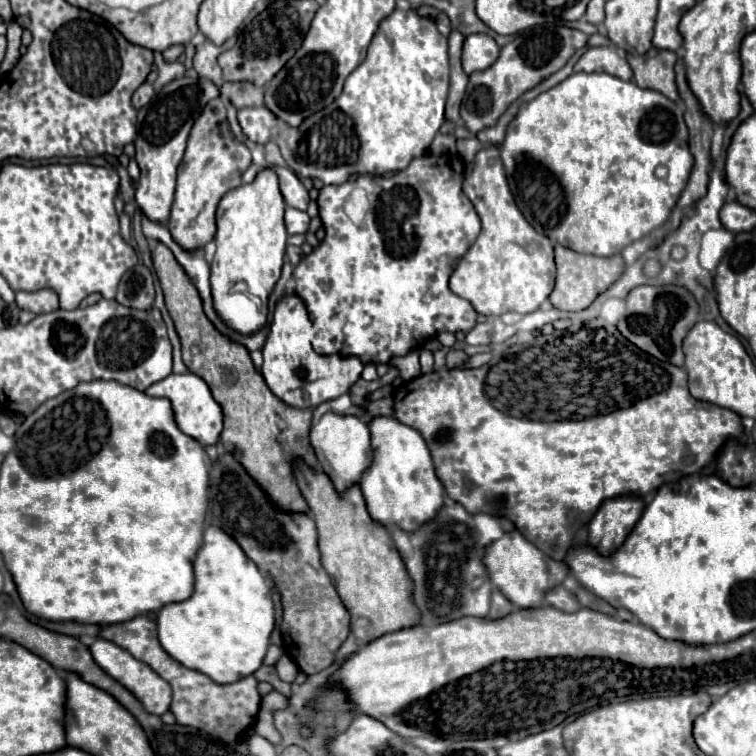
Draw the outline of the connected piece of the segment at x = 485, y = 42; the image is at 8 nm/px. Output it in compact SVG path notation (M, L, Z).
M473 34L463 44L463 70L467 74L489 68L499 56L497 42L487 34Z

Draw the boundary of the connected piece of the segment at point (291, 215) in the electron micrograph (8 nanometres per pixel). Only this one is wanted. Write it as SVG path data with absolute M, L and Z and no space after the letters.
M297 208L285 210L285 226L289 234L305 234L309 230L309 214Z

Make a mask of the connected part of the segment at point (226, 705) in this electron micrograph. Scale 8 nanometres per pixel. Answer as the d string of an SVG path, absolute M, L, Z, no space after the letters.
M137 616L133 620L121 622L121 624L107 624L101 628L101 638L115 642L117 646L125 648L131 652L137 660L145 662L151 666L163 680L167 680L173 688L173 702L171 702L171 712L177 718L177 724L181 726L191 726L197 730L207 732L211 738L217 738L221 742L233 744L245 734L257 718L261 696L257 692L257 680L255 676L245 676L233 684L215 684L209 680L205 674L195 672L173 660L159 644L157 640L157 624L149 620L147 616Z

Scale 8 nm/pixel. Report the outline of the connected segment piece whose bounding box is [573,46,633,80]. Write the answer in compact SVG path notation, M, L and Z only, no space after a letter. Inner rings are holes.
M599 46L589 48L575 64L575 72L607 72L621 80L631 80L633 72L625 58L621 58L613 48Z

